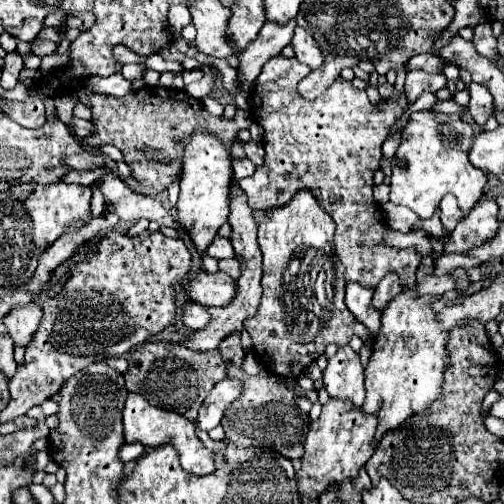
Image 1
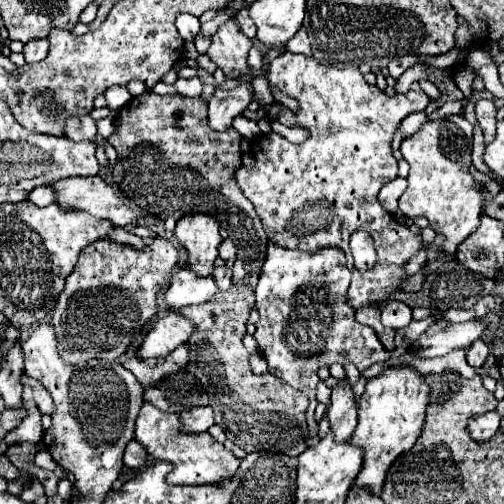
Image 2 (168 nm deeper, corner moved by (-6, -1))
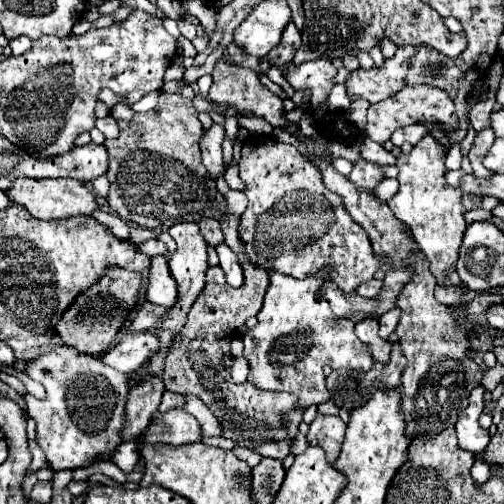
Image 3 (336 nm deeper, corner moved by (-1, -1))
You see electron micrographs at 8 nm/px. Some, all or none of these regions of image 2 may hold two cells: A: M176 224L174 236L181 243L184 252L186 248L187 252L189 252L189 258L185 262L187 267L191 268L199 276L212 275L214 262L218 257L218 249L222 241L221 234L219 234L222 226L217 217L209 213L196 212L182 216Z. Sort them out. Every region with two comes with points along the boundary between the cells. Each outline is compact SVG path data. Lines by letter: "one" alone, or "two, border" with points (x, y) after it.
A: one

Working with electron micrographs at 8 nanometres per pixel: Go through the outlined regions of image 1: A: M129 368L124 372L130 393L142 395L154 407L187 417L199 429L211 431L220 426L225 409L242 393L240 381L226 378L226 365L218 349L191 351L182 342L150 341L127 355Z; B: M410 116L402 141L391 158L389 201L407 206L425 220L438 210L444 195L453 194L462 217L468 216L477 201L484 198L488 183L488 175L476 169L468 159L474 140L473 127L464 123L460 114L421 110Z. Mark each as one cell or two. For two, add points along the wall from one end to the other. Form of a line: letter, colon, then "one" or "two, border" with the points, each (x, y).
A: two, border (226, 378), (219, 380), (204, 397), (193, 419), (194, 421)
B: one

